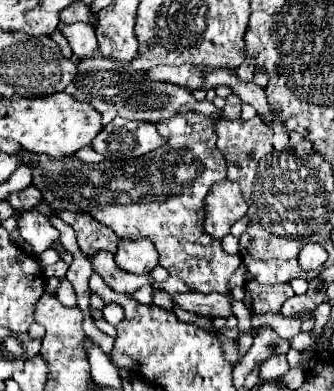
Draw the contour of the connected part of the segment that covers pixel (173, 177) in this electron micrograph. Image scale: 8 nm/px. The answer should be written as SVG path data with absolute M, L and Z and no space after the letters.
M198 112L178 114L162 122L156 122L158 132L162 136L170 136L168 142L146 156L128 160L128 164L122 164L122 160L82 164L74 156L68 160L54 160L50 156L38 156L26 150L20 150L20 156L34 164L32 184L42 192L46 204L54 206L56 210L66 208L74 212L86 212L94 216L98 222L110 226L120 238L126 238L126 232L130 232L130 238L152 240L160 254L160 266L164 266L172 276L178 276L190 290L198 290L204 294L222 292L224 296L230 296L228 280L238 268L240 256L226 254L220 240L214 240L212 236L206 236L206 232L202 232L202 220L206 214L204 200L214 184L226 180L226 160L222 152L218 152L216 148L218 136L214 132L214 122L216 120L210 120L210 116L198 116Z

